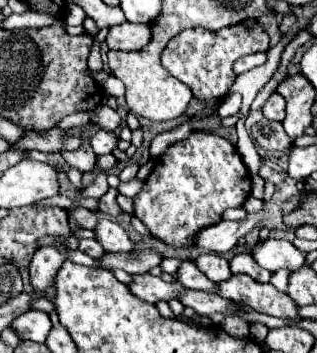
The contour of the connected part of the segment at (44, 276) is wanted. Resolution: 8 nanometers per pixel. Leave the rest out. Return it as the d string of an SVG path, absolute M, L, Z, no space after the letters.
M43 246L35 252L31 264L29 264L29 278L31 278L31 286L35 292L47 292L49 286L53 286L55 274L61 268L61 264L67 258L51 248L51 246Z

